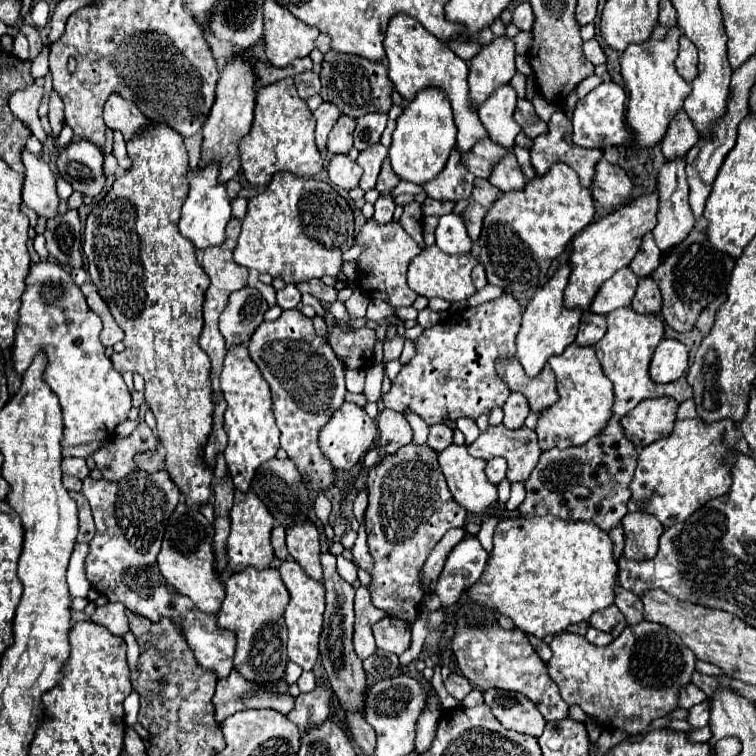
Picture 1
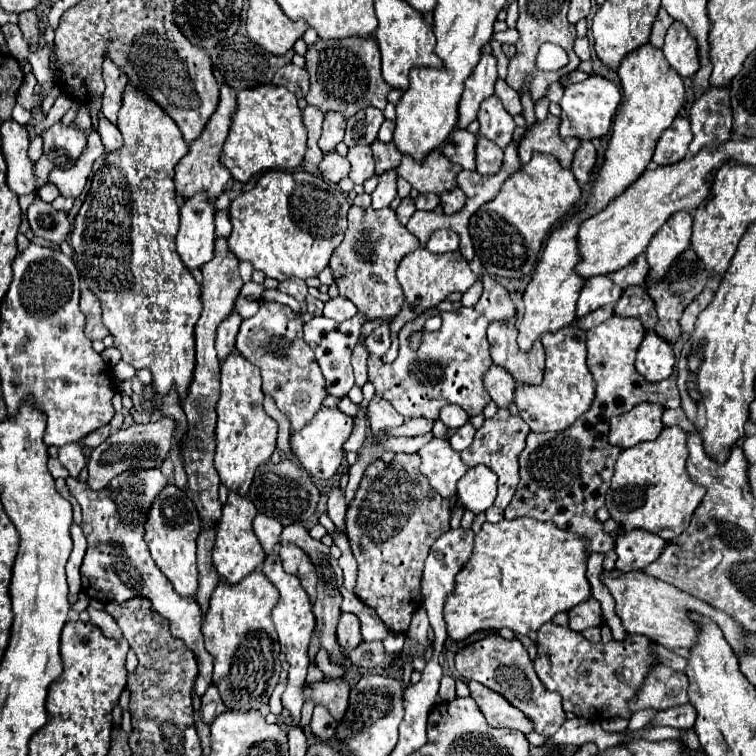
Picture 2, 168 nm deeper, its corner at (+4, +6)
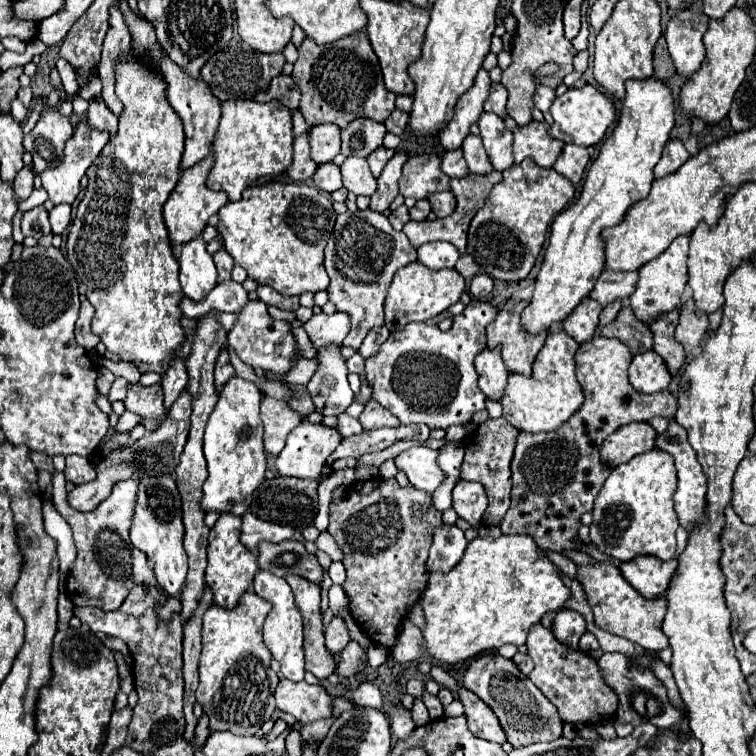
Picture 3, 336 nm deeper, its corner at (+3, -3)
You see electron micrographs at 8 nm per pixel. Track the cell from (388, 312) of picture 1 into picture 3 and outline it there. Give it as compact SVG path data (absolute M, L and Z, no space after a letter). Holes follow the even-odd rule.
M330 346L318 352L320 368L308 382L308 394L314 400L316 412L322 416L340 416L354 400L354 392L348 384L348 370L338 346Z

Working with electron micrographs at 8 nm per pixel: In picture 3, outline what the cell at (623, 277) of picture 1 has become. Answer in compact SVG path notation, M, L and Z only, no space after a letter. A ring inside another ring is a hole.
M584 298L574 312L570 314L570 318L566 318L562 322L564 332L568 332L578 344L590 340L598 328L598 316L602 312L602 306L598 302L594 302L592 298Z

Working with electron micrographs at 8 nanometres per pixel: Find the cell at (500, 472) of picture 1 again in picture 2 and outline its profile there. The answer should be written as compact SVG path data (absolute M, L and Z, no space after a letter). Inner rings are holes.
M485 465L471 467L459 481L457 493L465 509L473 513L487 511L497 495L497 475L493 475L493 471L489 471Z

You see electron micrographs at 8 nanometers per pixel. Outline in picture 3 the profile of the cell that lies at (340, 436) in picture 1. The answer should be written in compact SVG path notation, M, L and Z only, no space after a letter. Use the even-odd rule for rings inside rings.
M302 420L286 440L284 450L276 458L276 470L288 478L318 478L326 458L340 444L340 432L336 428L324 428L322 424L310 424Z

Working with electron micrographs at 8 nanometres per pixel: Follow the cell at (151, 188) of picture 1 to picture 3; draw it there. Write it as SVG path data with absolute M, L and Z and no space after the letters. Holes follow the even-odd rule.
M134 56L116 60L116 94L124 104L124 110L118 116L118 130L86 172L88 186L70 224L66 256L86 284L86 298L96 310L92 332L100 336L110 352L136 364L140 372L164 374L174 358L174 350L184 342L184 330L180 326L182 312L178 308L178 302L182 300L178 262L172 254L168 230L162 220L162 204L168 200L180 178L184 126L166 100L166 82L144 60Z

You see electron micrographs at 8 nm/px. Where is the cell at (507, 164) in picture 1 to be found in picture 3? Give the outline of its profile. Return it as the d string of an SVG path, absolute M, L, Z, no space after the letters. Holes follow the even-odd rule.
M468 134L466 140L462 142L462 154L464 160L468 162L468 170L474 174L490 174L492 172L492 164L482 148L482 138Z

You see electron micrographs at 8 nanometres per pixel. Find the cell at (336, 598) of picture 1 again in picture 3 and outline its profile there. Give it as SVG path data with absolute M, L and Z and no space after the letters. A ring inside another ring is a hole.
M284 540L278 544L258 544L258 566L276 576L302 576L310 582L322 580L322 566L316 556L308 554L306 548L296 540Z

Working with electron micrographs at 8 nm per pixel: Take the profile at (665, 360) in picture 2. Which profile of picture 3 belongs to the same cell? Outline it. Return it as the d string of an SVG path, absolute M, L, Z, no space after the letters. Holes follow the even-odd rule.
M644 352L644 354L634 356L628 376L630 376L632 388L636 388L638 392L644 392L644 394L660 392L660 390L668 388L668 384L672 380L664 360L658 358L656 352Z

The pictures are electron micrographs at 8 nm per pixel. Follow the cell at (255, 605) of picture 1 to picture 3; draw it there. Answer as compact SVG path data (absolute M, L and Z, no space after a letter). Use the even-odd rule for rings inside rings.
M246 592L234 610L212 604L202 616L202 654L198 662L200 684L196 702L210 720L210 732L232 732L238 736L256 734L272 718L274 690L278 676L270 668L270 652L262 642L262 626L270 604L254 592Z

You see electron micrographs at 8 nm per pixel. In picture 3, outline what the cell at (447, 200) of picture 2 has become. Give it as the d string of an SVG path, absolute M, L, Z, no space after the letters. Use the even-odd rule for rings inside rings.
M434 192L428 196L428 202L432 206L432 212L438 216L438 218L444 218L444 216L450 216L456 208L456 198L452 192Z

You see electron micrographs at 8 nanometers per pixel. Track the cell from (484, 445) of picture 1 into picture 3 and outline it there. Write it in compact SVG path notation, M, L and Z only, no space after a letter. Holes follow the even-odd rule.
M488 418L484 424L480 424L474 430L474 436L464 450L466 454L464 454L460 478L470 480L470 482L480 482L484 486L486 496L488 496L488 508L482 516L482 524L486 526L498 526L510 506L510 488L512 488L510 462L514 456L516 436L518 436L518 430L504 418Z

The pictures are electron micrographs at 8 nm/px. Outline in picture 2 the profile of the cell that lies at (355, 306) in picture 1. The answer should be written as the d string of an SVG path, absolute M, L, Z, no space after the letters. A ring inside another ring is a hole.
M333 297L325 303L325 309L323 309L323 315L325 317L331 317L335 321L347 321L351 319L353 315L357 313L357 307L353 303L349 303L349 299L345 297Z

